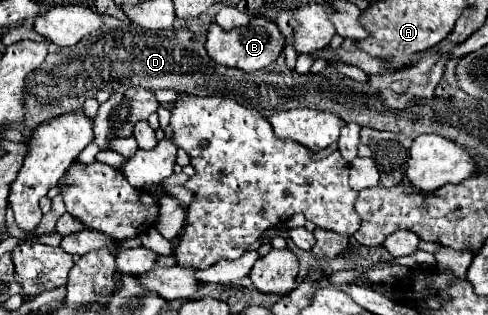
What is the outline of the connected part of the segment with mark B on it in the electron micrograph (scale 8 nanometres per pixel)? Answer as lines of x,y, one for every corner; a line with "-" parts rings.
252,17
250,25
230,29
230,31
212,23
210,29
208,29
208,35
206,35
206,51
210,53
210,57
214,61
218,61
220,65
238,67
246,73
270,67
278,59
278,55
282,51
282,45
284,45
284,37
278,31
278,27
272,21
262,19
262,17

